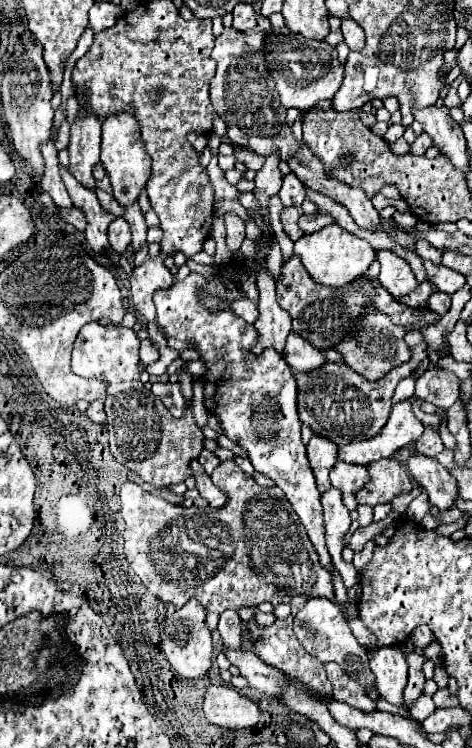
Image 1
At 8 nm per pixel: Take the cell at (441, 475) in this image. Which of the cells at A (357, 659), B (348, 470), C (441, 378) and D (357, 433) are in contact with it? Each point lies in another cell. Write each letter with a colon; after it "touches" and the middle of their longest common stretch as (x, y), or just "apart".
A: apart
B: apart
C: apart
D: apart

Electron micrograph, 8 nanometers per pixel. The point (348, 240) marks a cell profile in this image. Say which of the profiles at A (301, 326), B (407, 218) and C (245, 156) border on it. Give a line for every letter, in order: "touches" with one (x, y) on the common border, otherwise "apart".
A: touches (319, 282)
B: apart
C: apart

